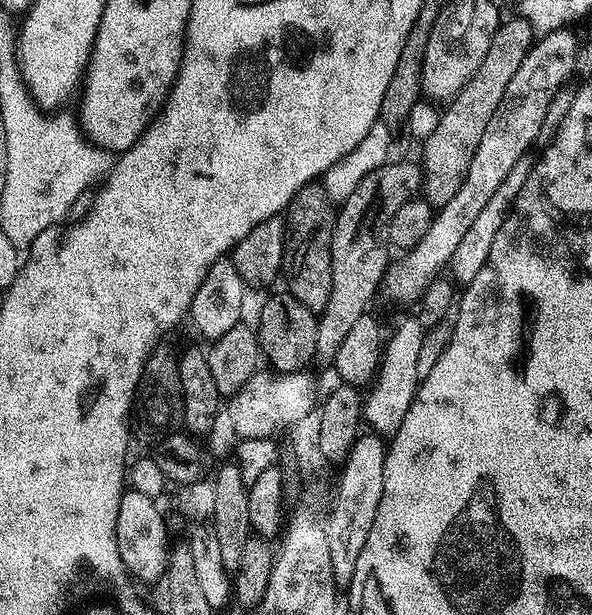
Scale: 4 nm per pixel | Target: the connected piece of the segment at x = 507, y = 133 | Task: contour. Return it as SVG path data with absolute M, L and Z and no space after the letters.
M571 29L555 30L549 34L537 37L532 46L526 52L526 60L522 60L518 72L514 72L514 77L510 79L510 84L506 84L506 92L502 92L502 104L494 108L494 116L490 116L490 124L486 124L486 132L482 132L482 141L478 144L478 149L474 152L474 160L470 160L470 168L466 168L464 173L464 183L458 192L445 206L439 207L435 211L430 228L418 244L410 251L401 253L400 258L391 263L384 274L382 283L382 294L385 294L392 302L411 302L416 304L427 290L427 286L442 274L442 271L451 263L455 250L458 249L458 243L462 241L462 236L470 232L470 227L474 225L474 220L482 213L482 208L486 208L487 202L502 188L506 176L517 169L524 158L524 153L531 146L537 145L537 138L541 131L542 122L546 117L546 110L550 106L550 100L562 86L573 76L572 69L576 66L576 38L572 35Z

